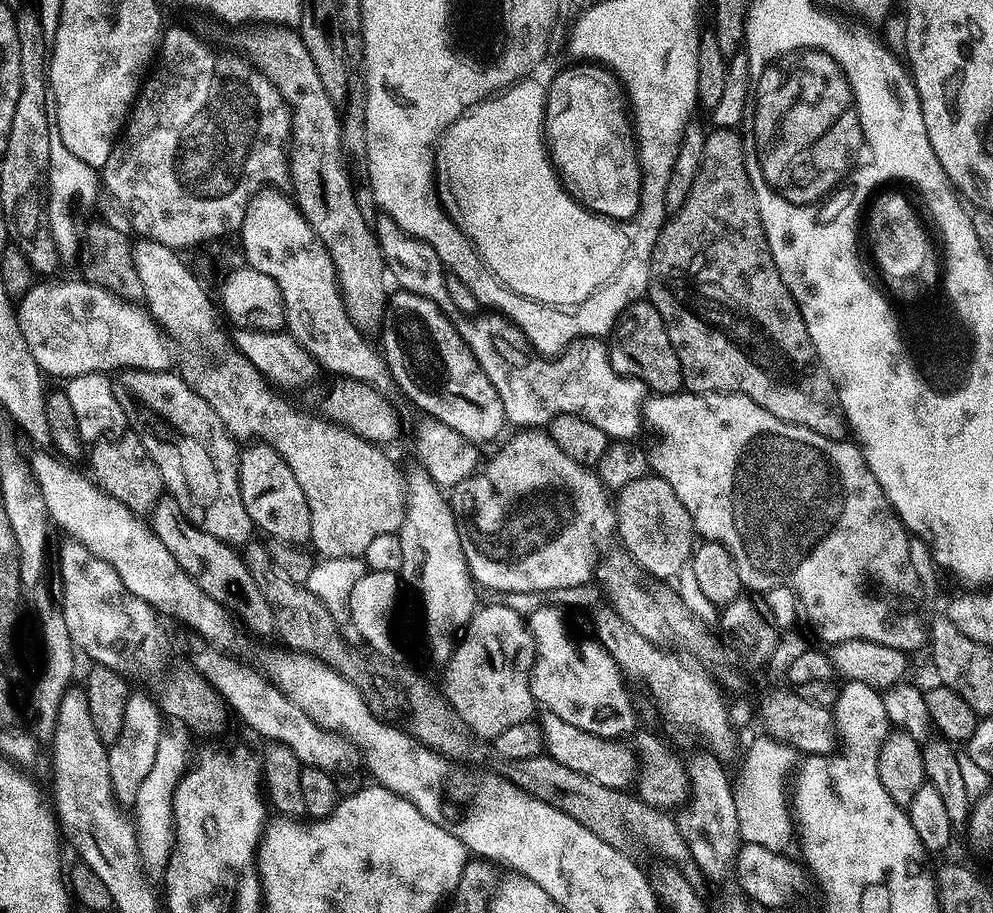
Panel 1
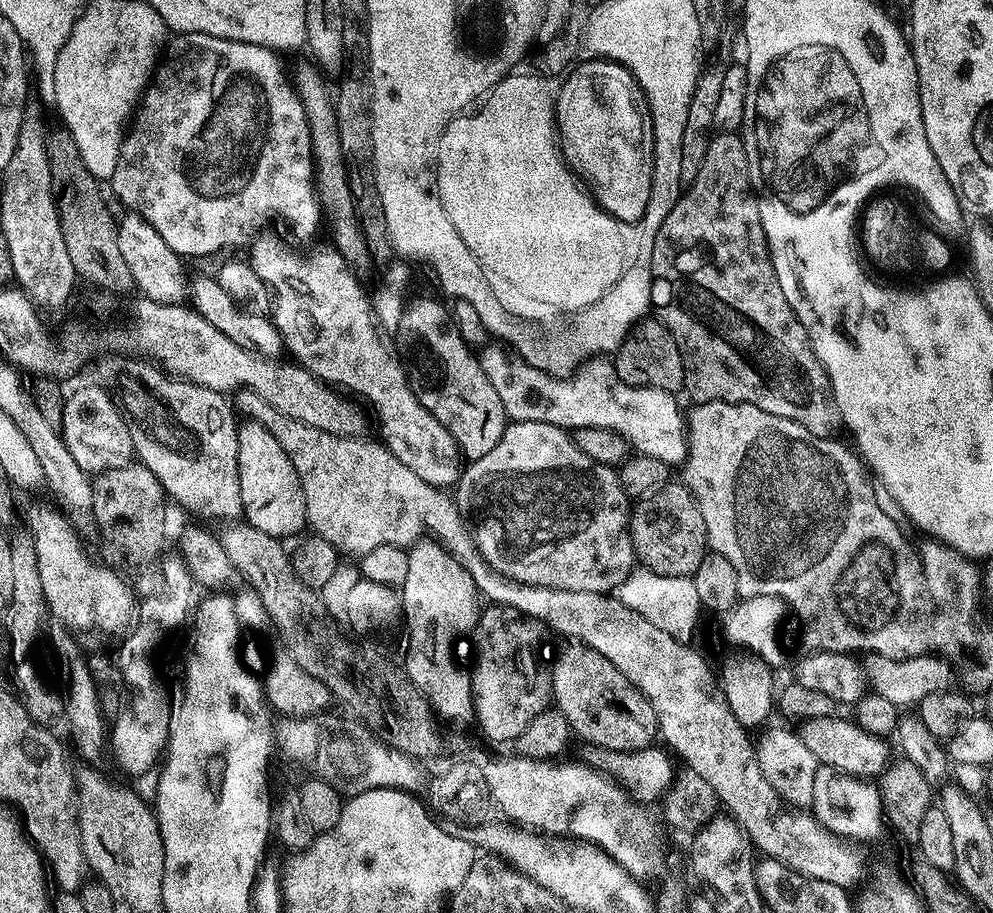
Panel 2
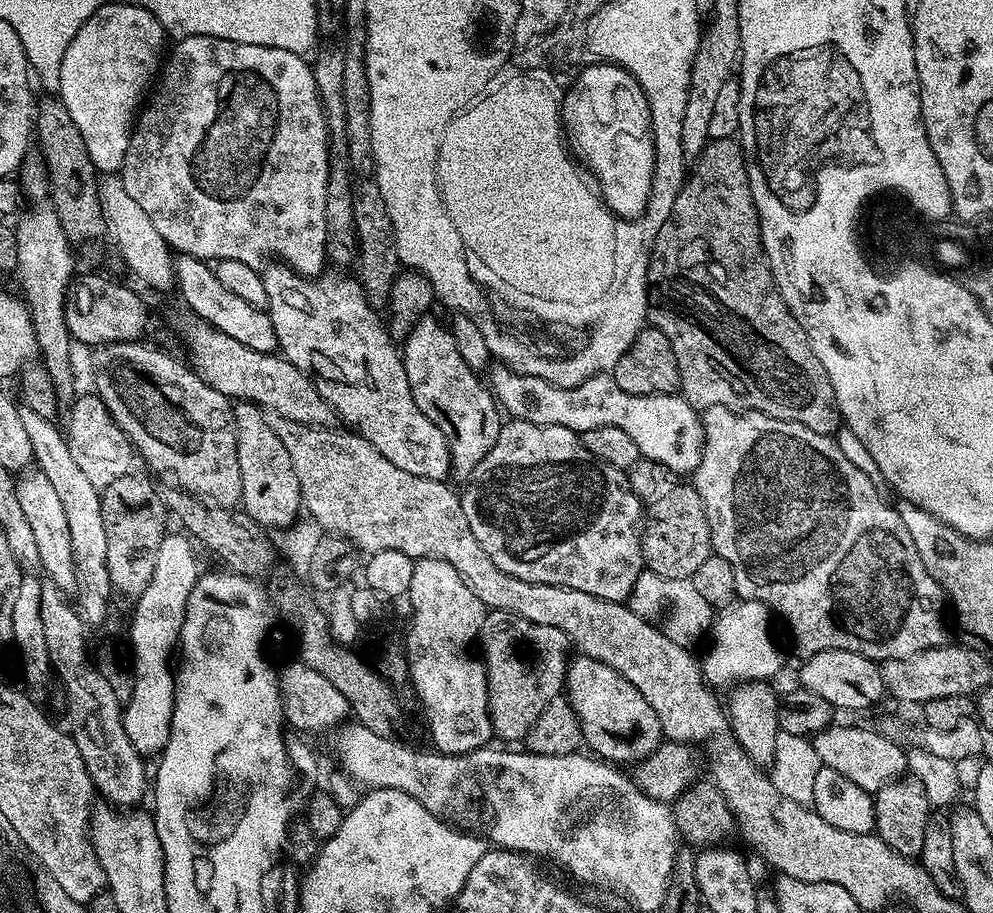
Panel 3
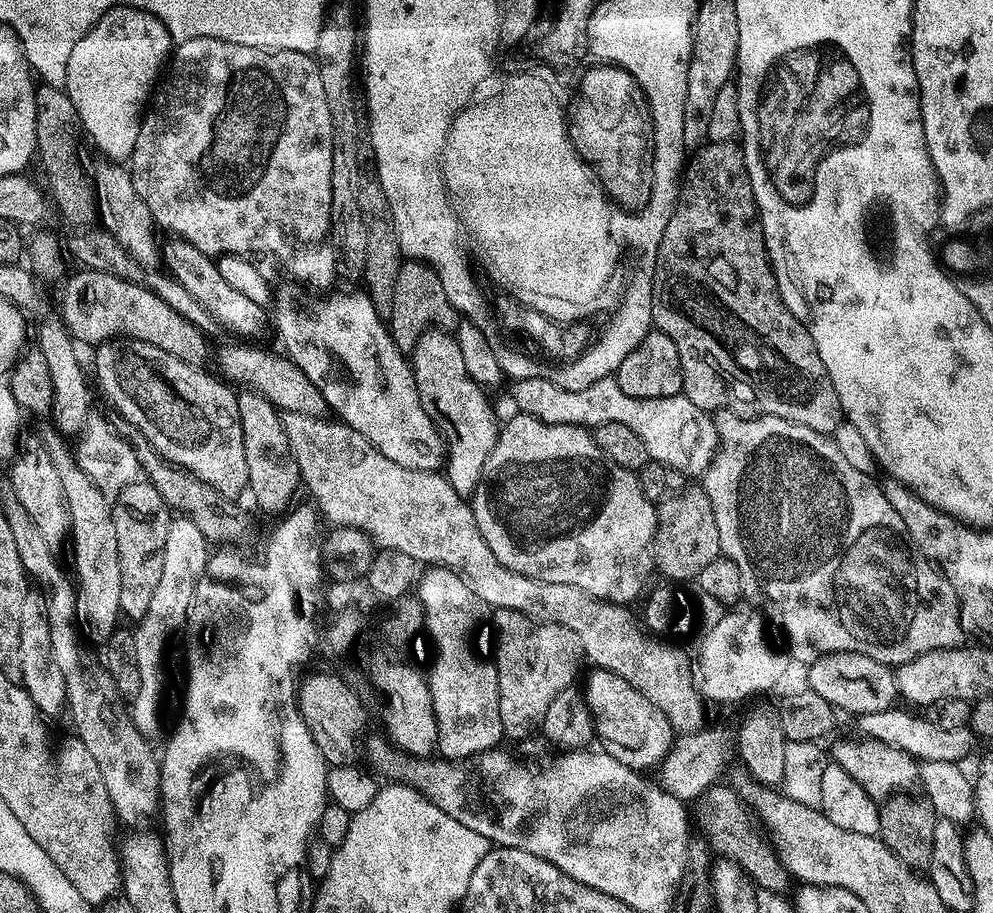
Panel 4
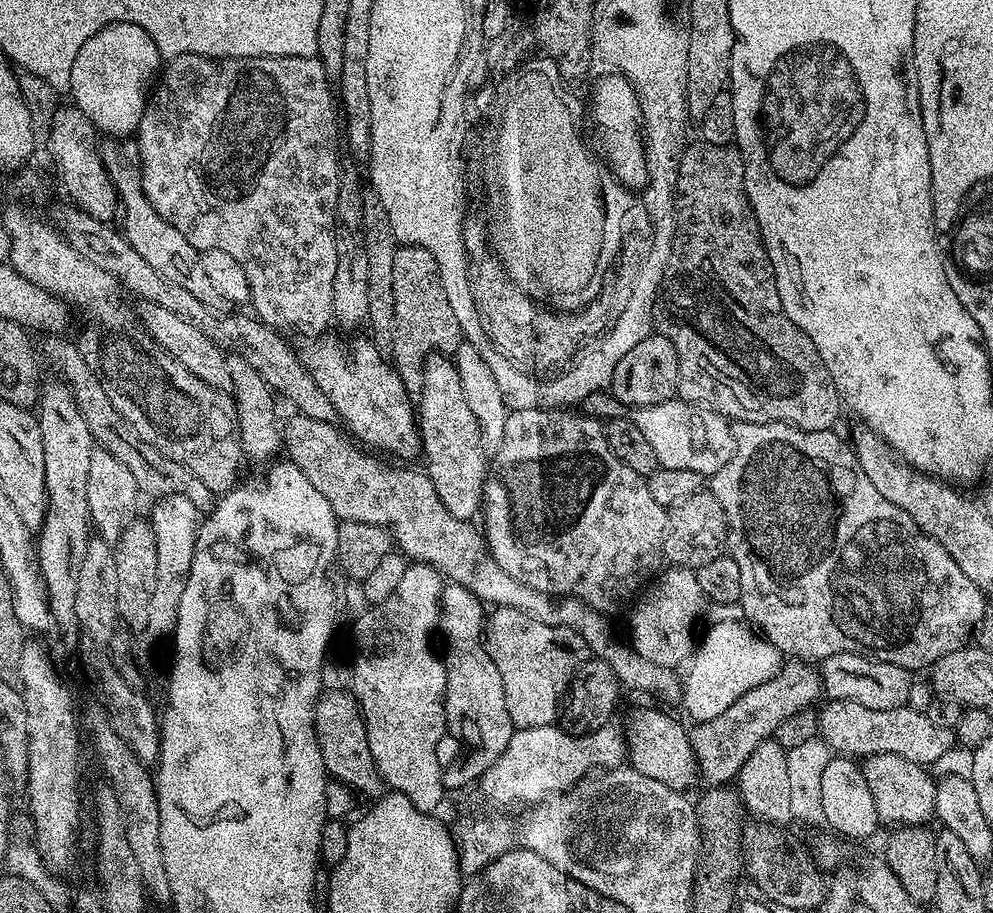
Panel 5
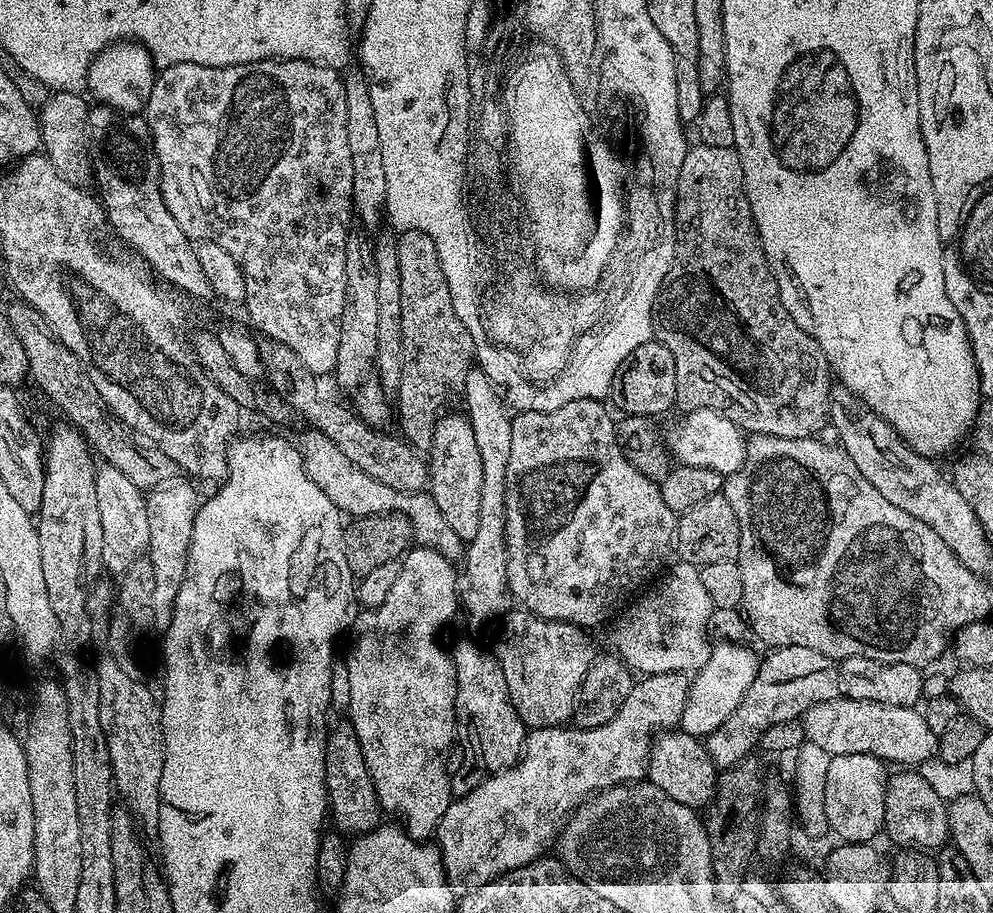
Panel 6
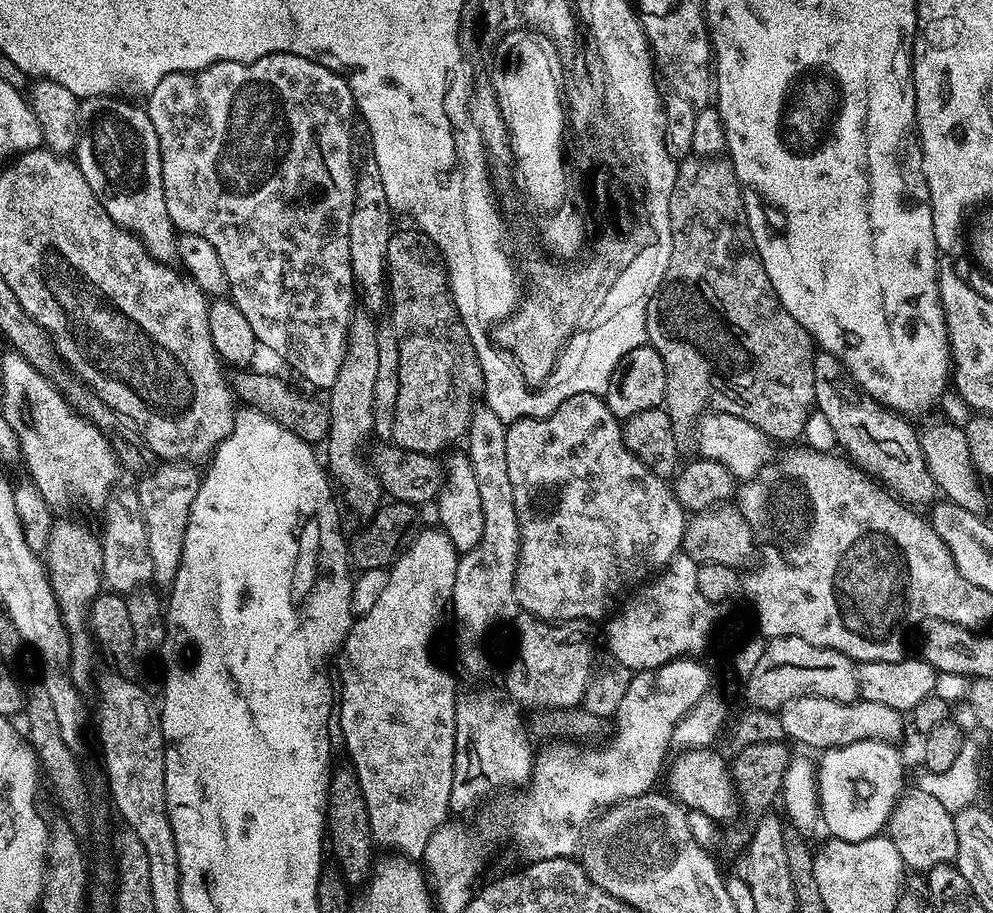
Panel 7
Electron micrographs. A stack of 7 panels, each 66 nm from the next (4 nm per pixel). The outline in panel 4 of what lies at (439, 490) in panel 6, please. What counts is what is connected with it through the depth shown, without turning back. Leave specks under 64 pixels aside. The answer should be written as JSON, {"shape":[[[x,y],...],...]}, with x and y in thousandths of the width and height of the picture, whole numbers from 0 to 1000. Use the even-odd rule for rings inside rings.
{"shape":[[[432,359],[419,376],[419,382],[413,387],[413,398],[421,436],[425,440],[425,449],[429,449],[429,453],[439,463],[439,469],[447,480],[449,520],[453,532],[462,543],[474,544],[485,524],[489,502],[497,493],[502,481],[502,460],[499,464],[499,456],[495,452],[490,436],[487,435],[488,426],[480,422],[469,407],[468,394],[465,392],[462,376],[454,363]]]}

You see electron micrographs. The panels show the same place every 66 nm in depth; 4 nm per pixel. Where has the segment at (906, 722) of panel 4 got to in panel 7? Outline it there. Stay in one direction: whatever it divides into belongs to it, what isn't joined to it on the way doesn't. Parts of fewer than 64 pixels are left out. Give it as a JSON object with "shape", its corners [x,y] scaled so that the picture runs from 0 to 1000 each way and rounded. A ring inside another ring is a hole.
{"shape":[[[809,762],[791,771],[784,777],[783,783],[790,796],[790,805],[795,812],[803,811],[814,819],[826,819],[825,821],[856,817],[865,811],[902,813],[910,802],[910,793],[906,790],[909,789],[907,780],[896,773],[888,773],[888,769],[865,765],[853,771],[836,765]]]}

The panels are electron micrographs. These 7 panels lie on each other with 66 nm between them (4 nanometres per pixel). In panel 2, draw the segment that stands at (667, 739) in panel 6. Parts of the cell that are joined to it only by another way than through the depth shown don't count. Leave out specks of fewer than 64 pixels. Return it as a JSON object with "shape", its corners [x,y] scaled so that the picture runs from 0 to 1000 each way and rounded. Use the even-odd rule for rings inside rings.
{"shape":[[[583,703],[569,705],[572,706],[561,716],[560,724],[556,727],[554,762],[558,768],[559,779],[568,783],[573,798],[579,805],[581,802],[590,814],[594,815],[592,817],[599,817],[604,821],[637,824],[644,819],[654,818],[660,812],[657,809],[662,809],[663,794],[653,766],[632,746],[630,738],[626,738],[626,734],[622,734],[622,729],[617,729],[611,721],[606,721],[606,716],[602,716],[602,712]]]}

